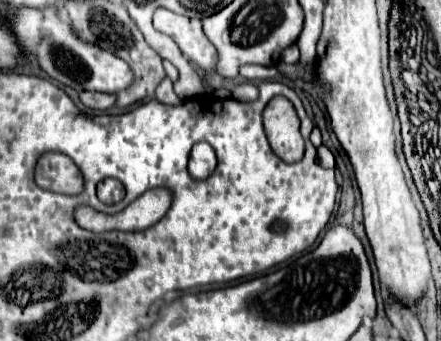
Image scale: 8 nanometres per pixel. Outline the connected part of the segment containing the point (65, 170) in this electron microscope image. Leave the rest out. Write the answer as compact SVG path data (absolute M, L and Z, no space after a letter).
M43 153L35 167L35 183L41 189L55 193L79 193L83 189L83 177L77 165L61 153Z

